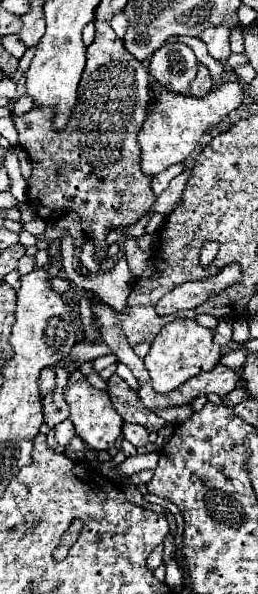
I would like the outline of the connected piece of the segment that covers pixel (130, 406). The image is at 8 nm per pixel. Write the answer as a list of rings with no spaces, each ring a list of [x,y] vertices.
[[[113,374],[109,380],[109,396],[111,396],[111,402],[117,410],[117,414],[125,420],[125,422],[133,422],[133,424],[141,424],[145,426],[149,432],[159,432],[165,424],[165,420],[161,416],[157,416],[155,412],[143,408],[143,404],[137,400],[137,394],[129,388],[129,384]]]

